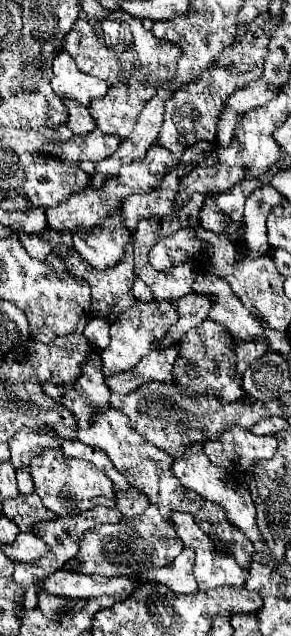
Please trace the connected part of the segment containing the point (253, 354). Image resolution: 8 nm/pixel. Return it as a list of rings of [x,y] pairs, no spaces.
[[[237,341],[235,345],[237,353],[237,373],[243,375],[245,369],[265,353],[265,341]]]

